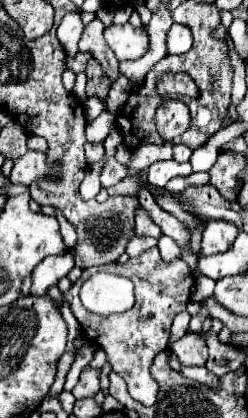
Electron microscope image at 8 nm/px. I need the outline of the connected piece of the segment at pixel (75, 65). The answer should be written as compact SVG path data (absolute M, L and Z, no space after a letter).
M86 52L86 54L76 54L74 58L68 58L68 70L72 70L74 74L82 72L82 70L86 68L86 64L88 64L90 58L92 58L90 52Z

